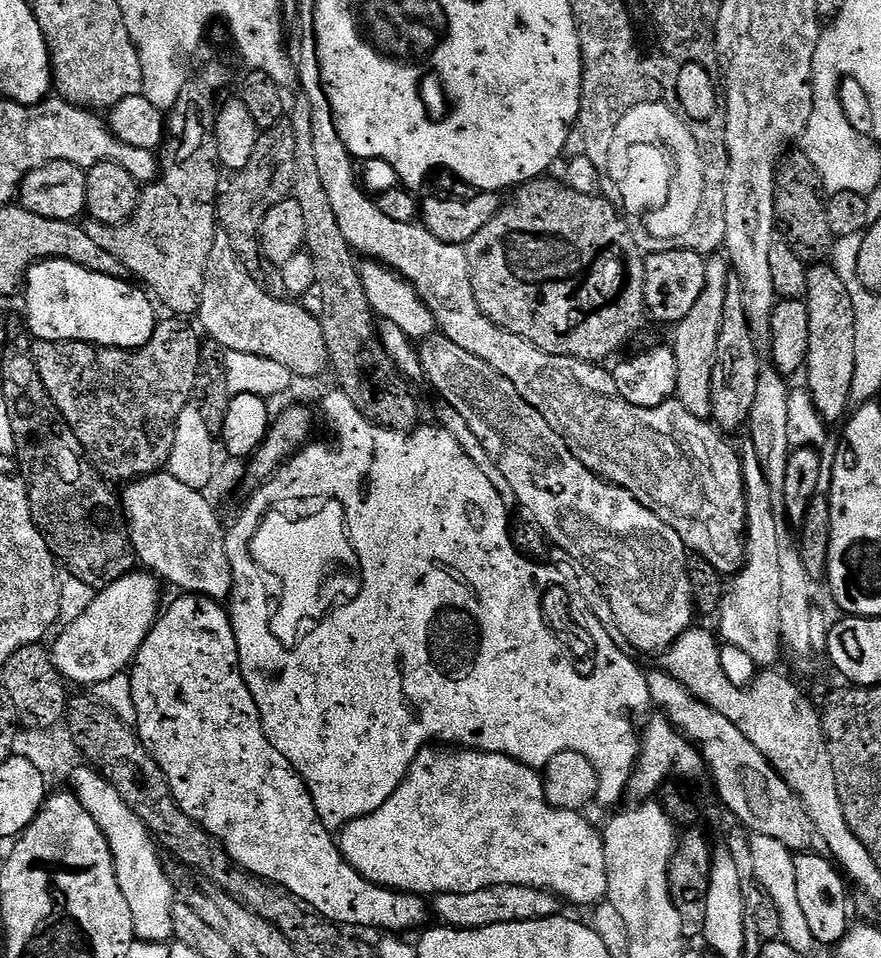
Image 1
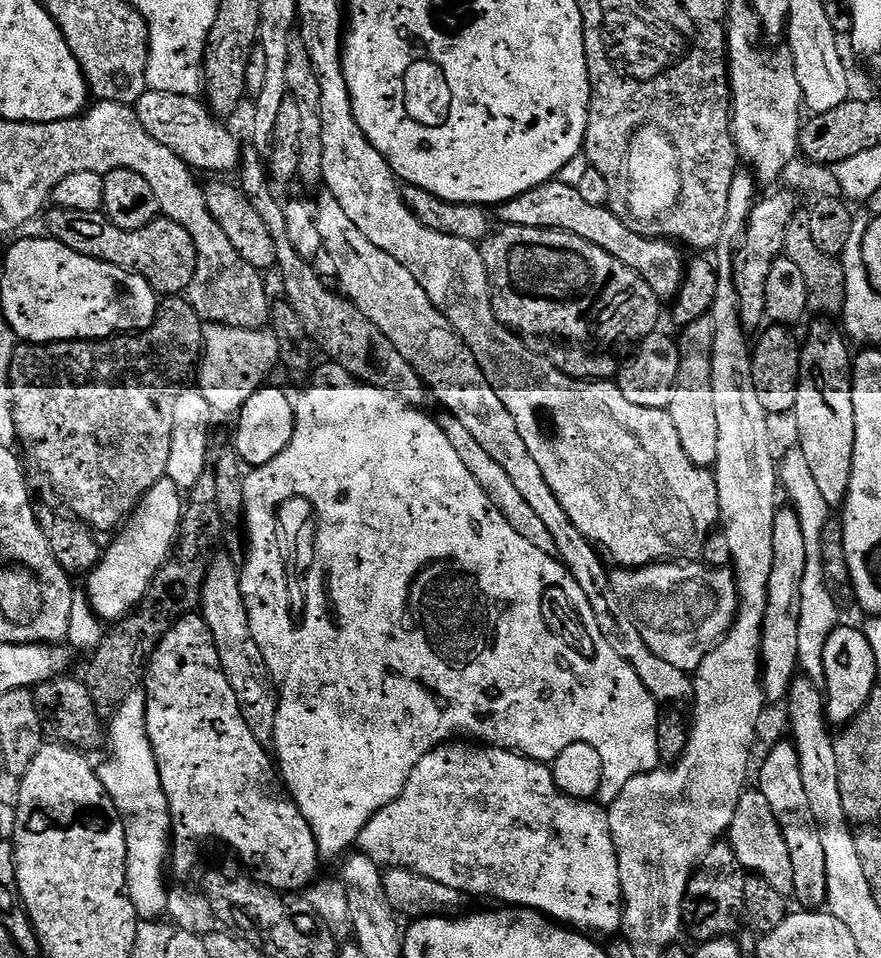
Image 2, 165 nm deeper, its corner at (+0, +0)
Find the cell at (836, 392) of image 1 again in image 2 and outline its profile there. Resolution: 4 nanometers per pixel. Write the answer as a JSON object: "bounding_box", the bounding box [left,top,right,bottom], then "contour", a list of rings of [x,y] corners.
{"bounding_box":[796,319,854,510],"contour":[[[827,319],[820,321],[808,332],[808,337],[802,340],[800,350],[800,381],[796,391],[796,436],[798,447],[806,454],[806,462],[818,485],[822,498],[826,498],[829,509],[836,510],[843,505],[850,490],[850,474],[854,466],[854,394],[852,393],[852,361],[854,352],[846,339],[845,333],[839,327],[827,324]]]}

